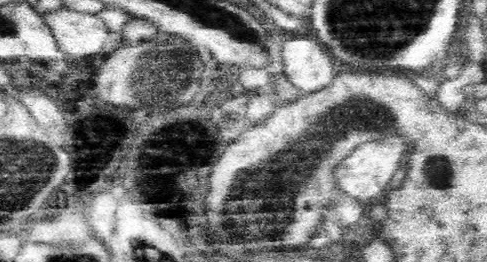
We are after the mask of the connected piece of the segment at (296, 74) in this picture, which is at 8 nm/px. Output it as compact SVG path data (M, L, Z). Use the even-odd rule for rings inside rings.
M290 38L282 46L286 80L305 95L330 86L339 68L330 51L314 38Z

